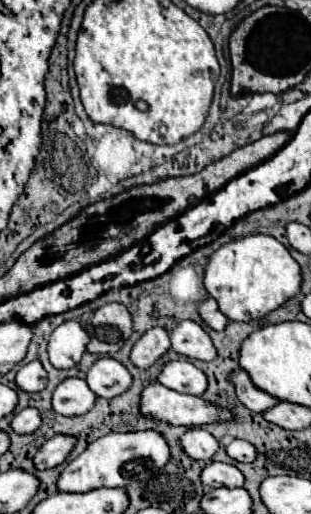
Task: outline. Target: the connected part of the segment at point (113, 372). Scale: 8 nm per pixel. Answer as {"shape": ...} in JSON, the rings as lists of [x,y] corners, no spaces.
{"shape":[[[101,358],[89,368],[85,382],[99,398],[115,398],[131,386],[131,374],[121,362]]]}

